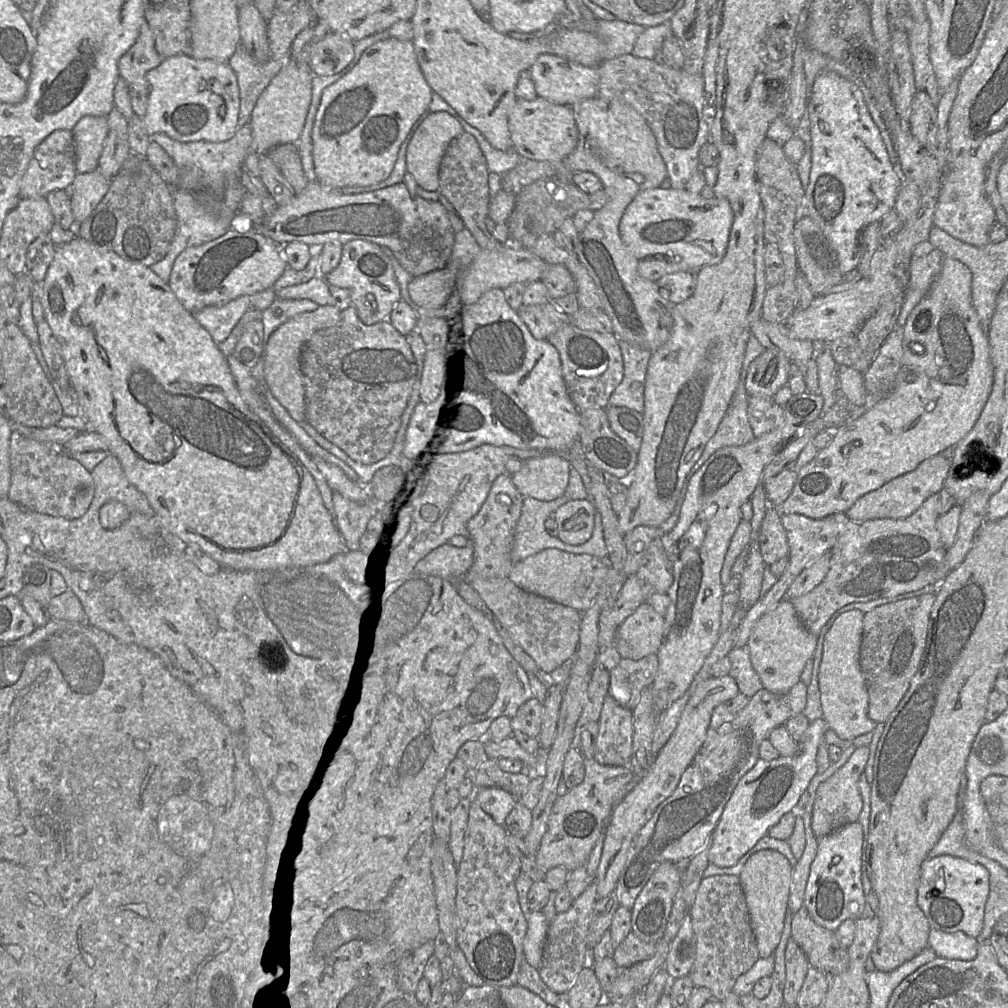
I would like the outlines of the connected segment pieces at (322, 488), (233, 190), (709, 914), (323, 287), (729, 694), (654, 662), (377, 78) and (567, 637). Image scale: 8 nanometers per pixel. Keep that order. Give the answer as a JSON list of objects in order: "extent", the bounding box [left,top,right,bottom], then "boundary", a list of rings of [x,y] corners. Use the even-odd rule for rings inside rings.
[{"extent":[227,354,335,516],"boundary":[[[233,354],[227,356],[227,362],[231,365],[236,375],[236,385],[241,397],[248,404],[248,407],[254,412],[271,430],[271,432],[280,439],[280,441],[289,447],[299,458],[303,466],[312,475],[318,490],[321,494],[323,503],[327,510],[335,516],[333,506],[333,491],[329,487],[323,474],[318,470],[311,456],[301,447],[294,436],[284,428],[272,413],[271,407],[266,398],[260,391],[257,380],[253,377],[251,368],[244,365]]]},{"extent":[149,122,267,283],"boundary":[[[249,122],[243,126],[239,126],[234,136],[230,139],[222,142],[211,142],[211,141],[196,141],[196,142],[180,142],[172,139],[165,133],[156,133],[149,136],[150,141],[159,144],[173,159],[174,163],[180,170],[179,184],[180,186],[188,189],[194,190],[201,188],[206,184],[219,184],[223,188],[224,196],[221,192],[202,192],[199,194],[194,194],[187,190],[182,190],[179,188],[172,187],[173,189],[173,204],[176,213],[177,227],[173,240],[169,246],[169,249],[165,257],[152,264],[150,266],[151,270],[157,274],[165,283],[168,283],[171,269],[176,257],[186,248],[191,246],[198,246],[207,241],[216,239],[228,230],[233,229],[240,232],[248,231],[251,228],[251,221],[242,212],[240,212],[240,207],[242,200],[246,192],[255,196],[264,196],[267,191],[260,179],[251,175],[244,163],[246,153],[250,148],[252,148],[252,130]]]},{"extent":[688,875,759,1003],"boundary":[[[716,875],[703,878],[689,914],[696,936],[696,954],[688,977],[694,987],[708,988],[712,998],[722,1003],[733,990],[737,978],[759,958],[739,877]]]},{"extent":[275,274,333,306],"boundary":[[[319,274],[307,282],[282,288],[275,294],[281,300],[309,299],[319,306],[333,305],[329,287],[324,277]]]},{"extent":[595,675,739,899],"boundary":[[[730,675],[718,678],[712,676],[702,681],[689,698],[676,729],[657,754],[650,770],[614,807],[605,827],[605,840],[596,873],[595,883],[598,899],[606,897],[616,888],[632,840],[651,818],[658,806],[675,791],[683,772],[706,739],[707,729],[715,707],[734,698],[739,692],[736,681]]]},{"extent":[607,653,658,710],"boundary":[[[657,653],[639,660],[621,658],[610,674],[607,694],[621,706],[633,710],[642,690],[651,687],[658,666]]]},{"extent":[311,37,432,189],"boundary":[[[389,37],[368,47],[352,70],[322,92],[311,132],[316,180],[324,186],[342,189],[370,186],[387,179],[400,146],[414,123],[428,110],[432,93],[417,61],[412,41]]]},{"extent":[469,578,582,676],"boundary":[[[469,578],[471,586],[493,613],[495,620],[511,638],[549,676],[563,662],[575,656],[580,636],[582,613],[552,600],[527,592],[506,578]]]}]

